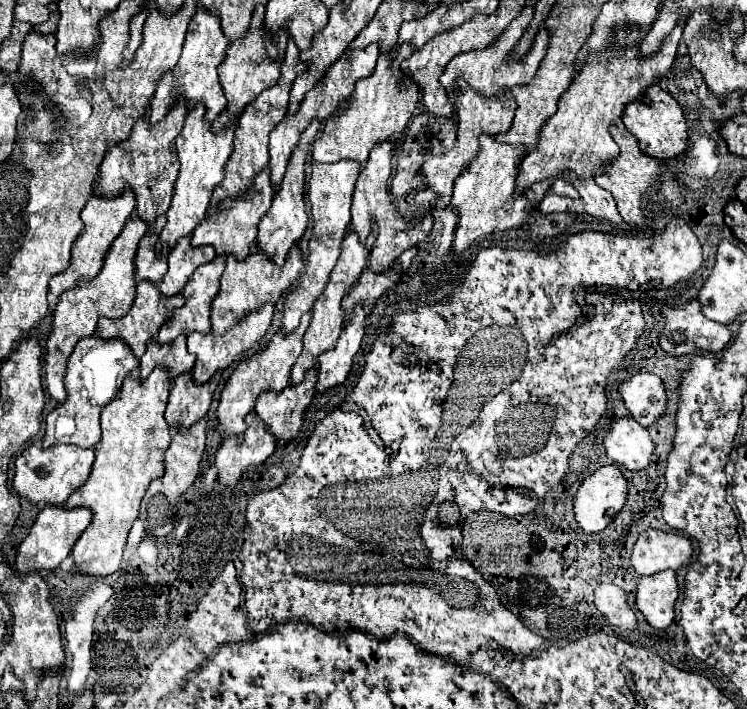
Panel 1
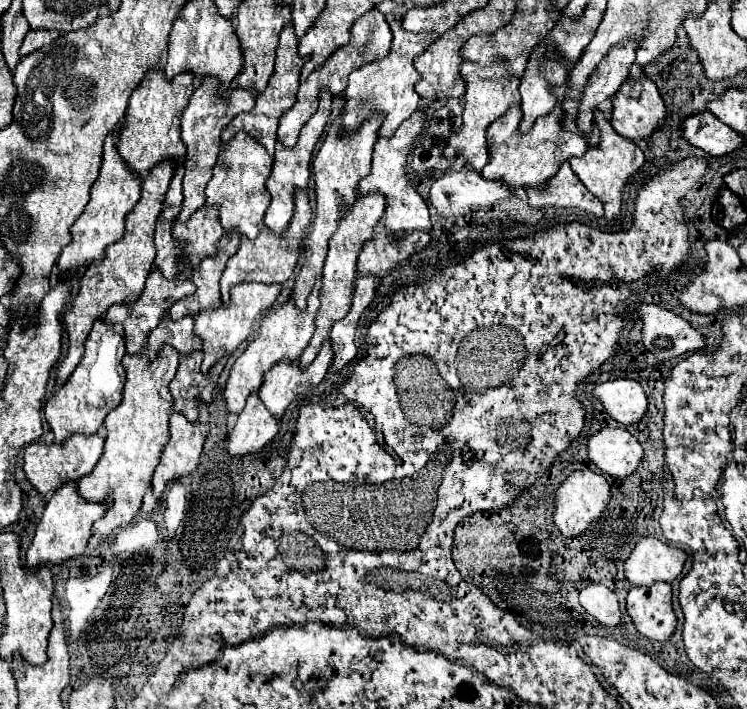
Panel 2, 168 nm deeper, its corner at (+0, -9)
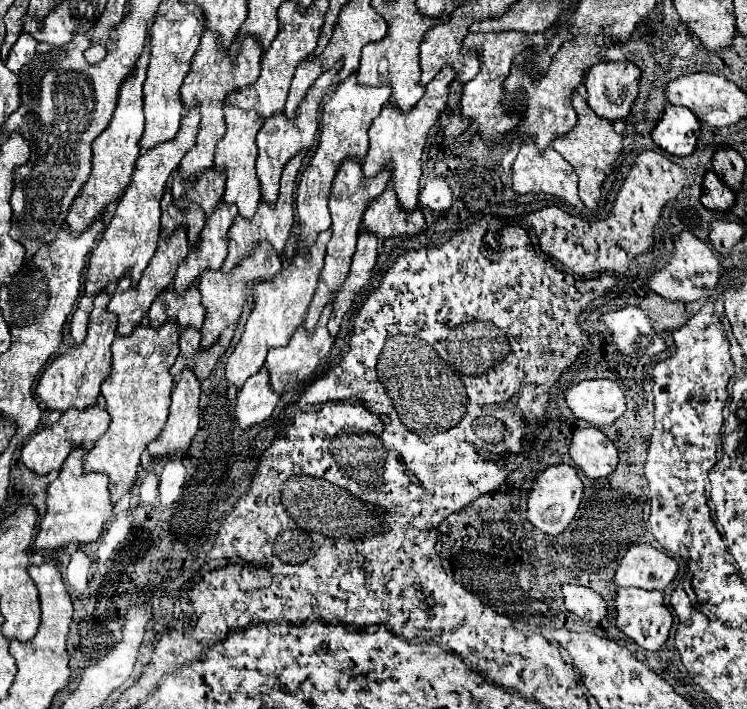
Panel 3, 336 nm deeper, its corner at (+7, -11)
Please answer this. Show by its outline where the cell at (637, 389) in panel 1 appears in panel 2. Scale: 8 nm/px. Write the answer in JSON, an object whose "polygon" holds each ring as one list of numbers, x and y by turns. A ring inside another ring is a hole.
{"polygon":[[611,379,593,389,593,397,601,401,605,413,621,425,637,423,647,411,647,397,633,379]]}

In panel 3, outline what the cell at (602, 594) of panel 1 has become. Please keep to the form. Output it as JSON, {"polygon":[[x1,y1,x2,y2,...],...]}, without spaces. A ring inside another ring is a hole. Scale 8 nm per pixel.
{"polygon":[[568,583,562,585,562,593,564,593,566,609,578,615,580,619,600,623,606,617,606,601,596,591,582,585]]}

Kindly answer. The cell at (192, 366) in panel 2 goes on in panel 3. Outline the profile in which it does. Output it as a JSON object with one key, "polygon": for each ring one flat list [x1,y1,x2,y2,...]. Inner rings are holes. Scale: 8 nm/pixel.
{"polygon":[[228,327,210,349,200,349,198,331,192,331,192,329,182,331,180,333,180,353,178,353,176,363,170,367,170,375,174,379,178,379,184,369,190,369,198,381,204,381,210,375,210,371,214,369,220,355,226,353,226,349,234,337,234,329,236,327]]}

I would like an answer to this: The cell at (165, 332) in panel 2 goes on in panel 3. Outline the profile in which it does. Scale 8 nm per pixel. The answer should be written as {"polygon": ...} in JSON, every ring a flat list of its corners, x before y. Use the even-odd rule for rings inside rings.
{"polygon":[[196,285,190,287,188,295,180,299,176,299,172,295,172,289,168,289,164,295,158,297,156,303,152,303,148,311,148,327,156,329,164,325,166,321,174,321,180,331,186,331,186,329,200,331,202,329,204,307,200,303,200,293]]}

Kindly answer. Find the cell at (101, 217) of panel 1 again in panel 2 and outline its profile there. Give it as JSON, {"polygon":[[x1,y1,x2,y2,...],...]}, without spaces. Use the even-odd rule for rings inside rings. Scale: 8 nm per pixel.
{"polygon":[[117,127,111,135,107,135,107,141,103,145,103,163,101,163,101,171,97,181,91,187,91,199,87,203,87,209,81,213,81,217,77,217,77,221,71,227,71,235,79,237,77,241,69,243,61,255,59,255,59,269,61,269,61,277,65,277,69,271,77,269,79,265,91,263,97,257,101,257,105,253,105,249,111,243,117,243,123,237,123,229,125,229,125,215,137,205,137,201,141,199,141,175,135,173,127,161,123,161,123,157,119,157,117,151,117,137,119,137,119,129]]}

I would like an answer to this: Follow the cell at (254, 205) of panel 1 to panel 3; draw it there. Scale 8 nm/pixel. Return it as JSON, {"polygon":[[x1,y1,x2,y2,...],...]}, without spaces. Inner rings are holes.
{"polygon":[[224,107,226,113,226,133,218,143,216,157,214,157,214,171,226,173,226,189,224,189,224,203,236,205,240,217,252,219,252,215,258,209,260,203,260,185,256,179,256,133,262,127,262,121,258,115,252,115,252,111,240,111,234,107]]}

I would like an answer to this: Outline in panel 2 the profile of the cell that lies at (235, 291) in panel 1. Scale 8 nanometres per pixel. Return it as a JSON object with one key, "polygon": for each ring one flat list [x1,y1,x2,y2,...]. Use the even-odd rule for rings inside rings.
{"polygon":[[297,189,297,193,295,193,295,217,291,219,291,229,287,229,287,237,283,237,285,241,279,241,279,237,275,237,275,233,269,233,267,227,261,227,259,237,255,241,247,241,247,237,243,237,239,251,227,261,227,267,225,267,223,277,221,277,223,305,227,305,229,289,235,283,247,283,247,281,259,281,259,283,267,283,267,285,285,283,293,275,293,269,295,269,297,259,299,259,299,239,305,237,309,223,311,223,309,199,301,189]]}

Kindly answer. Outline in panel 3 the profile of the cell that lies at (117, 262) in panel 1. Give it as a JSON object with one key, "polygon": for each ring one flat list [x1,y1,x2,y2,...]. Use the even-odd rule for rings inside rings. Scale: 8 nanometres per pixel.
{"polygon":[[192,111,192,115,184,115,182,127,172,141,168,141,164,145,156,145,154,149,142,153,140,159,136,161,132,183,128,187,128,191,122,195,120,203,116,205,114,217,110,219,110,225,102,233,98,247,90,253,84,291,82,291,82,297,76,305,72,321,70,321,70,335,72,335,74,347,80,347,84,343,88,315,92,311,92,301,100,291,104,291,110,283,120,281,122,277,130,277,132,287,138,285,142,271,146,269,148,261,152,259,152,255,156,251,156,243,158,243,158,235,160,235,160,199,164,195,164,185,166,185,170,173,178,169,182,157,194,147,198,127,200,127,198,111]]}

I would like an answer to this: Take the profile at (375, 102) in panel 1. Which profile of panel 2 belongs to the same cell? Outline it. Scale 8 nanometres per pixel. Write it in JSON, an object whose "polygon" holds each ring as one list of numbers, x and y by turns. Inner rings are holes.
{"polygon":[[391,13,385,15,391,31,393,31,393,43,387,53,387,57,371,61,359,69,355,69,349,75,349,85,345,89,345,113,343,113,343,127,345,129,357,129,361,121,373,117,373,115,385,115,383,125,379,129,381,137,391,137,397,127,411,117,417,111,419,95,415,93,415,83,421,79,419,71,413,67,413,59,423,53,423,49,433,43,439,35,437,33,409,33,401,27,401,21,395,21]]}

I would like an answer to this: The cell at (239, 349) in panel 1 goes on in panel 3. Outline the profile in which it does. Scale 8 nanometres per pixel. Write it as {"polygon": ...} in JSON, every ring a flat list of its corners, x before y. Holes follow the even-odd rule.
{"polygon":[[260,243,260,247,254,251,252,257,240,261,240,267,236,267,236,271,230,271,228,275,224,275,222,271,204,271,204,275,200,275,200,279,198,279,198,291,202,295,202,307,206,309,204,327,200,331,202,333,200,347,202,349,212,347,218,341,220,333,228,325,236,325,240,315,242,315,242,307,246,303,246,295,254,287,254,283,270,279,280,269,282,269,282,263,276,257,276,251,272,251,272,247,268,247,268,243]]}

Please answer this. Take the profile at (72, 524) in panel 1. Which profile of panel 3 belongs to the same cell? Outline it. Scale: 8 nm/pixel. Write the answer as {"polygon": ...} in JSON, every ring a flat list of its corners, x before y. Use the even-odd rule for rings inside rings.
{"polygon":[[76,449,72,455,68,455,58,477,48,487,46,515,42,517,40,533,36,535,36,541,32,545,34,551,44,551,44,549,56,551,70,543,86,545,100,537,104,521,112,515,108,477,100,475,100,473,84,473,84,469,82,469,84,453,86,451]]}

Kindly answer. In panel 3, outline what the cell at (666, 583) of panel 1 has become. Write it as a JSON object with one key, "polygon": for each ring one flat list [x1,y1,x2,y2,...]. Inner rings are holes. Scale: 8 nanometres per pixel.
{"polygon":[[618,589,616,595,616,625,618,629,628,635,630,639,634,639,642,649,650,649,650,651,658,651,664,641,668,639,670,627,672,627,672,615,664,605,664,597,662,591,648,591,648,589]]}

